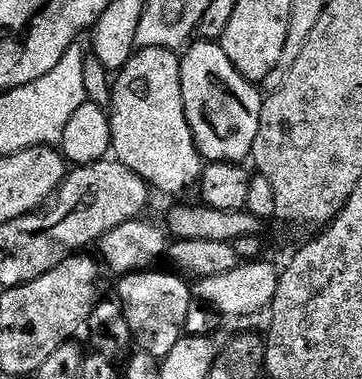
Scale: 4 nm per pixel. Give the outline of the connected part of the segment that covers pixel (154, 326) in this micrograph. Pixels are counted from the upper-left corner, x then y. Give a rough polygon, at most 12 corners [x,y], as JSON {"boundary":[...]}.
{"boundary":[[171,270],[118,281],[138,351],[162,358],[185,335],[193,288]]}

